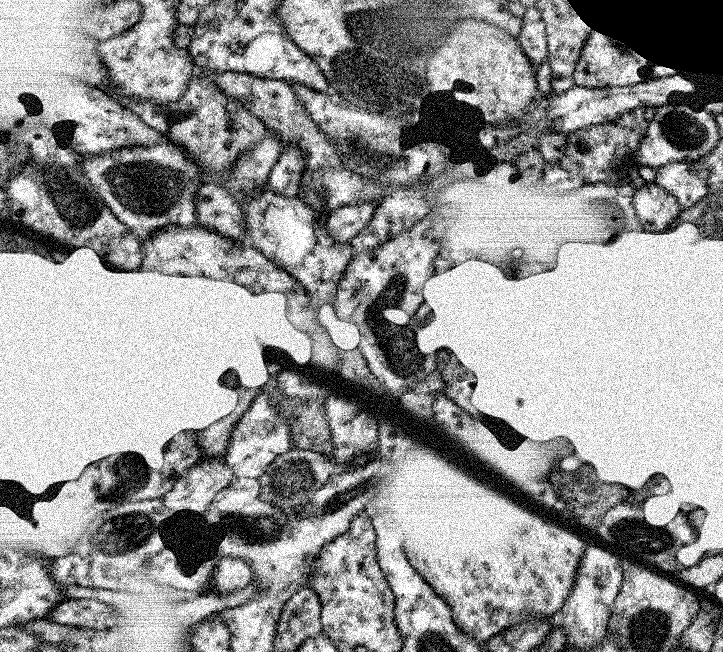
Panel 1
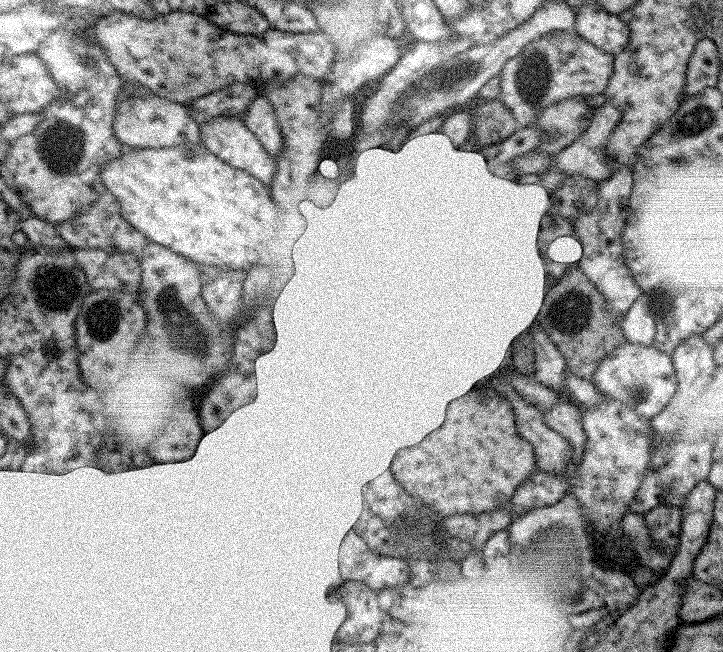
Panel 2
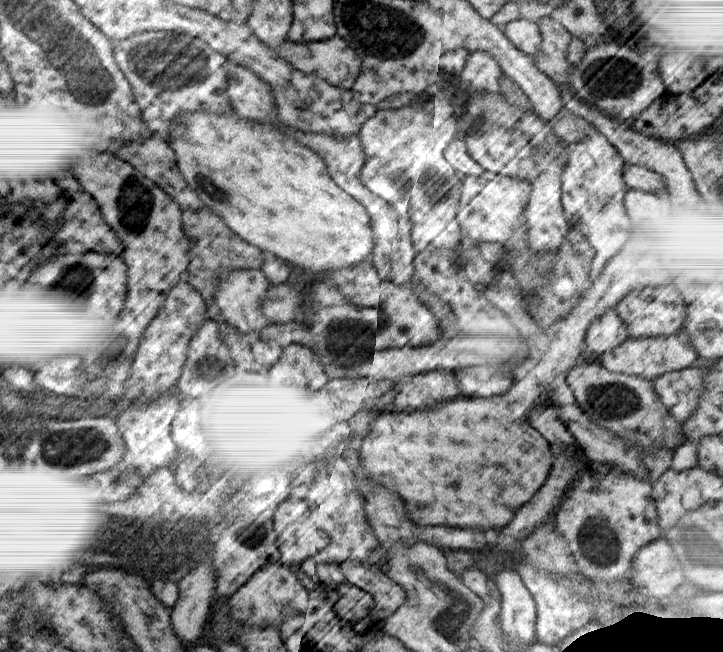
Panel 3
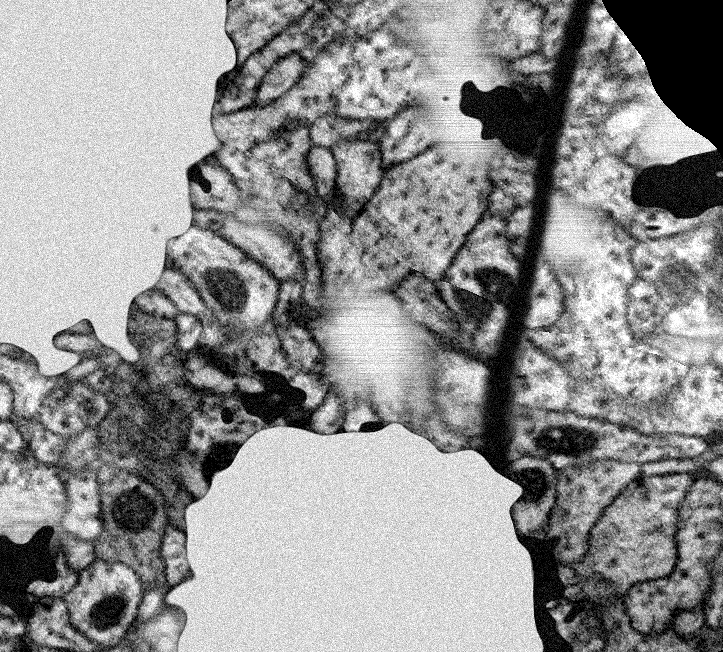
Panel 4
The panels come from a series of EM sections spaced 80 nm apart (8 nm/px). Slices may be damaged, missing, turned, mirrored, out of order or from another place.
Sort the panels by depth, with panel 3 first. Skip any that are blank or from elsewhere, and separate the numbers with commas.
3, 1, 4, 2

